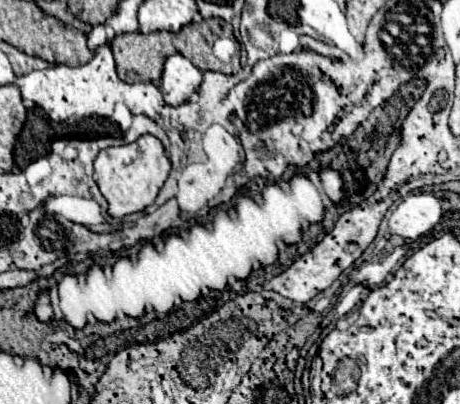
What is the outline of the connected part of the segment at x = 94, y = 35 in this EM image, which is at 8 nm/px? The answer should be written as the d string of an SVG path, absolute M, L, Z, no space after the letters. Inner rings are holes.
M95 26L87 34L87 46L89 46L89 50L95 50L95 48L99 48L103 44L105 44L105 26Z

